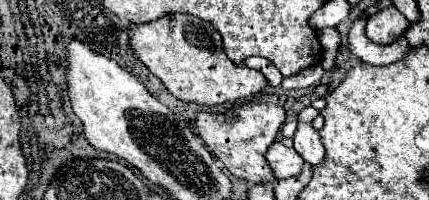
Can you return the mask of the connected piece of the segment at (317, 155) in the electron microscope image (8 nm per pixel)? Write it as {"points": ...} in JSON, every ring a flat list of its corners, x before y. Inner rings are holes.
{"points":[[306,107,298,113,296,121,298,121,298,129,292,137,294,141,294,149,300,153,300,157,304,161,308,161,310,165,320,165,324,161,324,145,320,141,318,131,314,131,312,127,312,119,320,115,314,107]]}

